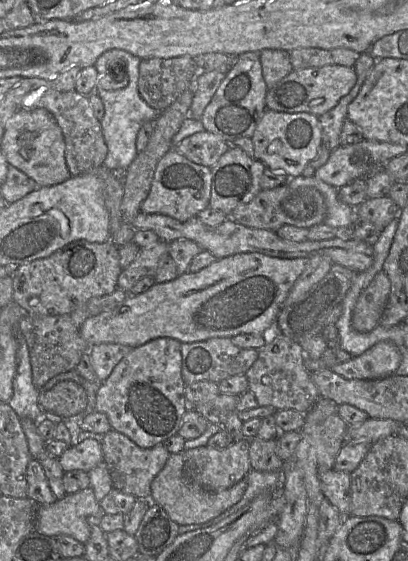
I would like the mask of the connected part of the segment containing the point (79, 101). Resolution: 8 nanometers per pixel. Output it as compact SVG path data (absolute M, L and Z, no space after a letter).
M50 87L40 88L25 96L20 108L42 107L48 110L55 118L65 142L65 161L71 176L84 174L93 168L103 165L107 155L107 146L102 134L100 121L95 117L88 95L73 90L61 92Z

